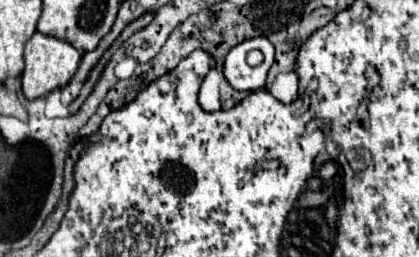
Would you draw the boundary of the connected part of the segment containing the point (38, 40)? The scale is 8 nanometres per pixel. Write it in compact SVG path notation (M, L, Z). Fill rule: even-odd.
M34 32L32 38L26 42L26 50L24 50L24 60L26 60L26 68L22 74L24 96L28 100L34 100L34 98L50 94L52 90L56 90L60 86L66 86L70 82L70 78L74 76L80 58L82 58L80 50L76 50L66 40L60 40L56 36L48 36L42 32Z

